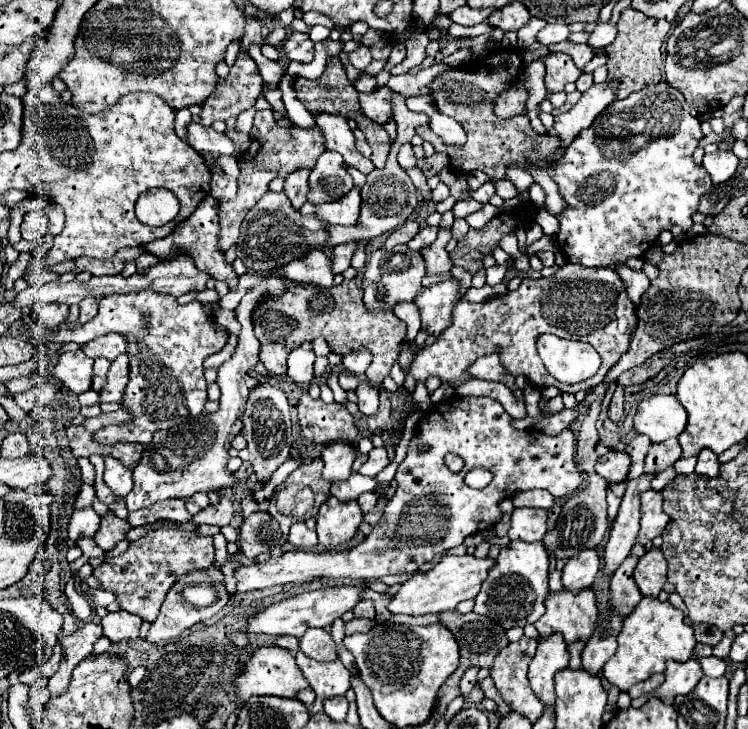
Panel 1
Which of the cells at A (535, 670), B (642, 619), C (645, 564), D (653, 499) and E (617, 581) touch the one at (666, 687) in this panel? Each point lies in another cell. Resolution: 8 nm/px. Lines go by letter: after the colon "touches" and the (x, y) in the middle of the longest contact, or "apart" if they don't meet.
A: apart
B: touches (675, 661)
C: apart
D: apart
E: apart

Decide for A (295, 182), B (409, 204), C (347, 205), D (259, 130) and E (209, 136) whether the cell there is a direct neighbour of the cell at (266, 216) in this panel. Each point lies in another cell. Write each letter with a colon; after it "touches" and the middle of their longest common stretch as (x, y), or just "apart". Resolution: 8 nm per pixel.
A: touches (290, 200)
B: touches (328, 235)
C: touches (313, 213)
D: touches (247, 214)
E: apart

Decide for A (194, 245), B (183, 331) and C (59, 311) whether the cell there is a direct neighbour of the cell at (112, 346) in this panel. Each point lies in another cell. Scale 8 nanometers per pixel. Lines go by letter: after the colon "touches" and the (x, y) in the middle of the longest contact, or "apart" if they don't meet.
A: apart
B: touches (108, 333)
C: apart

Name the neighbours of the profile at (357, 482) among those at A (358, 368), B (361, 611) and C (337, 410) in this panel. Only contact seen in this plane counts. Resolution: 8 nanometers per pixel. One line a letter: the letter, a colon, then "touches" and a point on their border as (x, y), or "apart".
A: apart
B: apart
C: apart

